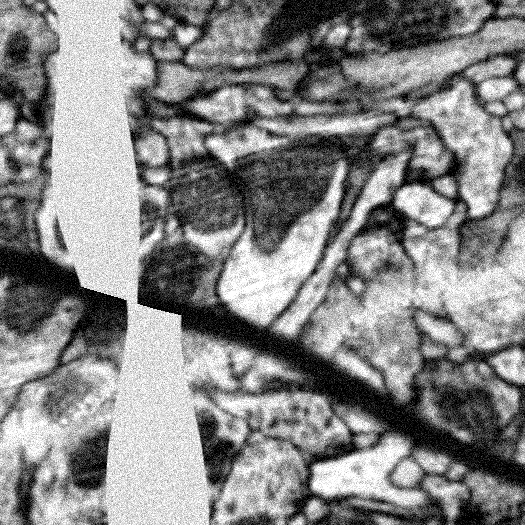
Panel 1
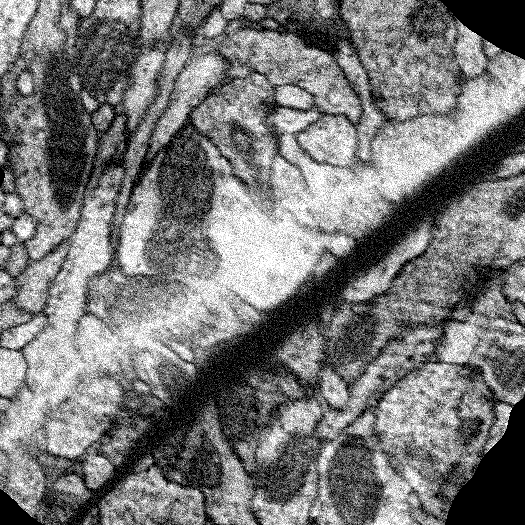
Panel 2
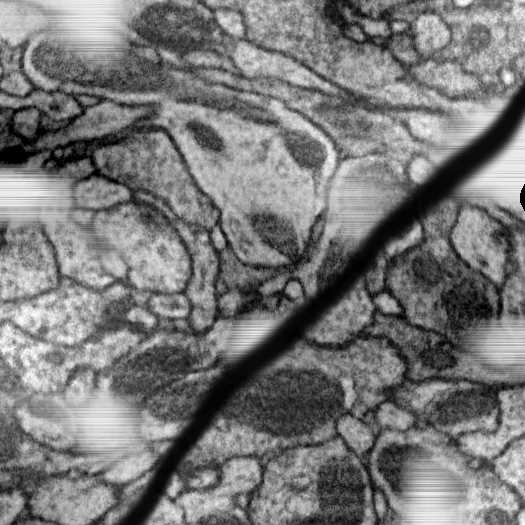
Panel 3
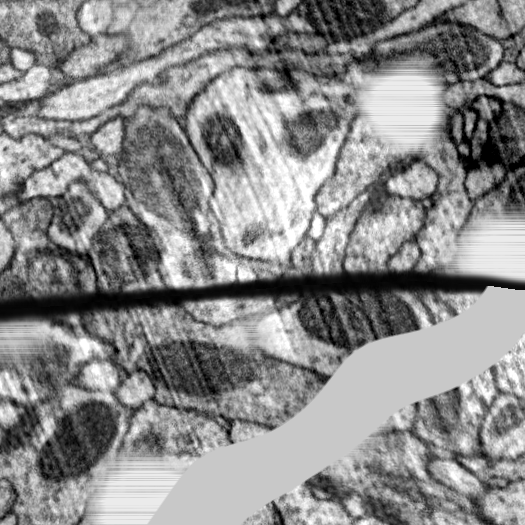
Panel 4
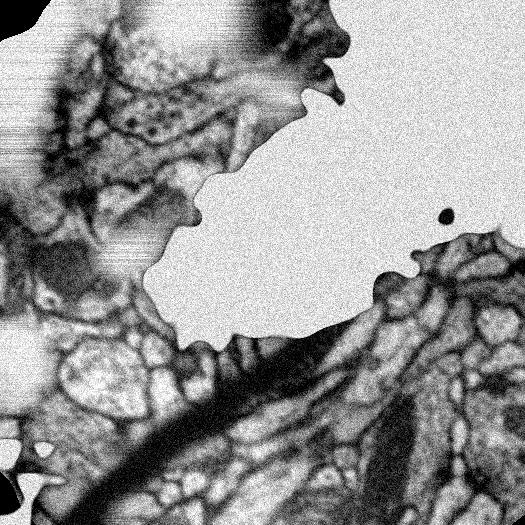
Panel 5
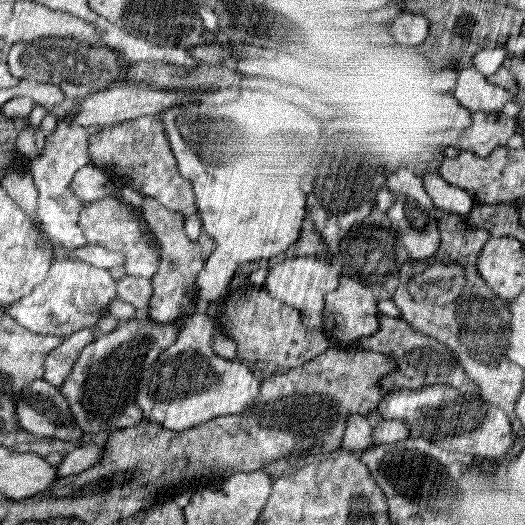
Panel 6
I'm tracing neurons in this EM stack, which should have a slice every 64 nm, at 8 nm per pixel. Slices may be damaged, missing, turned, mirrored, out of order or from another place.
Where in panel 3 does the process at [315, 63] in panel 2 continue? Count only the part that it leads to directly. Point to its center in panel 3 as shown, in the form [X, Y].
[75, 248]

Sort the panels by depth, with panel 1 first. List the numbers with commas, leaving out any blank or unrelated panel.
1, 5, 2, 6, 4, 3

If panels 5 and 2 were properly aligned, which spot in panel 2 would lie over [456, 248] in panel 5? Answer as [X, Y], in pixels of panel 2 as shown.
[57, 340]

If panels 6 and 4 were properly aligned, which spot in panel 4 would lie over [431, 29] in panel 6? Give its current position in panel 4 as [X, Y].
[79, 22]

